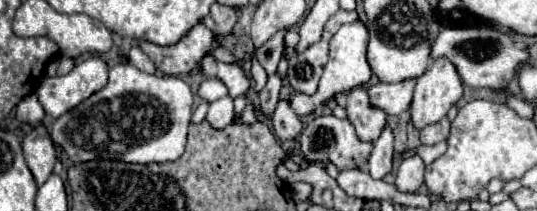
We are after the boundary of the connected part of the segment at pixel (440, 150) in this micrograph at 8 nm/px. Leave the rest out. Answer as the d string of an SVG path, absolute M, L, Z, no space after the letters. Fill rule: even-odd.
M440 141L440 143L436 143L436 145L432 145L432 147L426 147L426 145L422 145L422 147L418 147L418 149L414 149L414 151L404 151L402 155L404 157L408 157L408 155L420 155L422 157L422 161L426 163L426 165L430 165L432 161L436 161L440 155L444 155L446 153L446 141Z

